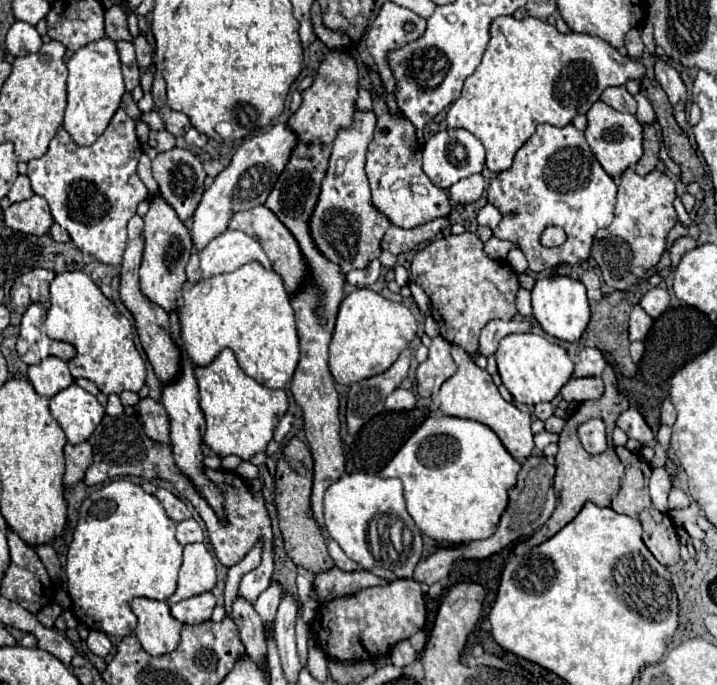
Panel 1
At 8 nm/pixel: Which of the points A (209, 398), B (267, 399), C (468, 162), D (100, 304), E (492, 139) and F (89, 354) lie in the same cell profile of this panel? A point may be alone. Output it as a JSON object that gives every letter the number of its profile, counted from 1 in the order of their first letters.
{"A":1,"B":1,"C":2,"D":3,"E":4,"F":3}

